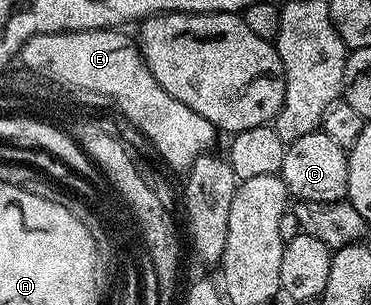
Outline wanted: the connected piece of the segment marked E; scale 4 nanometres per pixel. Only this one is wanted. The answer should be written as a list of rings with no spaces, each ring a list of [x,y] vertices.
[[[119,29],[109,31],[58,31],[57,33],[41,33],[33,36],[19,51],[17,59],[28,71],[44,74],[47,80],[62,85],[75,85],[81,89],[89,89],[94,93],[104,94],[110,102],[155,146],[155,151],[172,167],[180,173],[186,172],[197,161],[197,157],[208,154],[215,143],[217,129],[201,113],[193,113],[189,105],[181,105],[177,97],[169,97],[161,85],[149,73],[145,61],[141,57],[138,46]]]

